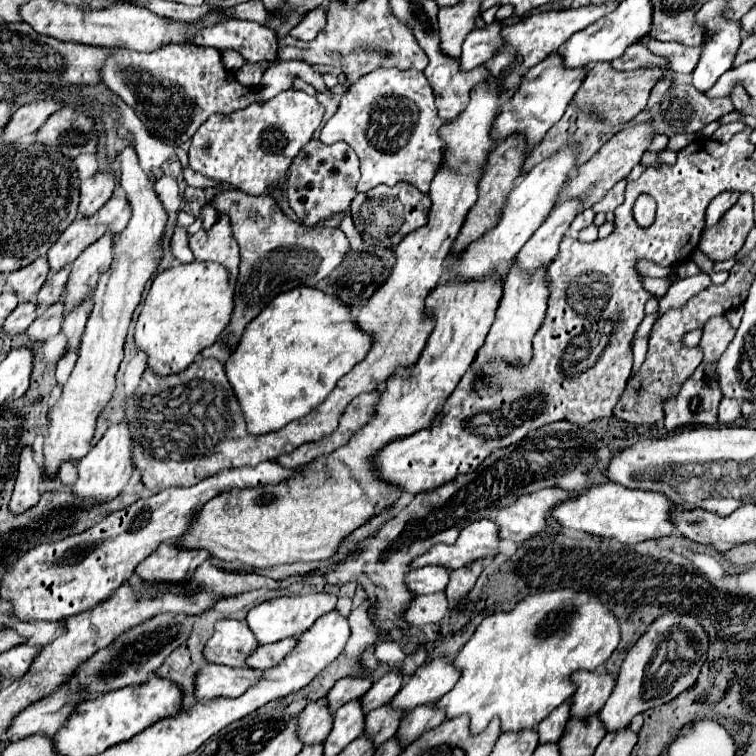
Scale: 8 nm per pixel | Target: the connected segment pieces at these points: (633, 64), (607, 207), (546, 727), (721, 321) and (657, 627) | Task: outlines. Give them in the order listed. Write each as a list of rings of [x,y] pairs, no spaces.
[[[647,37],[637,41],[635,45],[627,47],[627,51],[611,61],[611,65],[617,69],[617,71],[627,71],[627,69],[637,69],[637,67],[665,67],[667,65],[667,57],[661,57],[661,55],[655,55],[647,49]]]
[[[621,179],[615,187],[611,187],[607,191],[607,195],[601,201],[597,201],[593,205],[593,211],[595,213],[599,213],[599,211],[605,211],[605,213],[607,211],[615,211],[625,201],[625,187],[627,187],[627,179]]]
[[[571,699],[561,703],[555,711],[551,711],[541,723],[539,723],[539,743],[557,743],[565,731],[565,725],[569,721],[569,709],[571,709]]]
[[[725,315],[711,317],[703,327],[703,339],[699,345],[705,353],[705,361],[717,361],[729,347],[729,341],[733,341],[733,337],[735,329],[729,325]]]
[[[687,613],[659,615],[641,635],[641,639],[629,649],[621,665],[617,685],[599,713],[605,729],[617,731],[621,727],[627,727],[637,713],[665,705],[679,693],[691,689],[707,659],[707,651],[709,635],[701,627],[697,617]]]

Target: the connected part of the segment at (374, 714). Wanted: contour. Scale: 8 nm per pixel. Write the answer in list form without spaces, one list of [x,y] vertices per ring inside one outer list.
[[[385,703],[377,709],[373,709],[369,715],[367,715],[367,721],[365,721],[365,735],[373,739],[375,747],[379,747],[381,743],[389,741],[397,729],[399,729],[399,723],[401,723],[401,717],[403,717],[403,711],[397,711],[391,707],[391,703]]]

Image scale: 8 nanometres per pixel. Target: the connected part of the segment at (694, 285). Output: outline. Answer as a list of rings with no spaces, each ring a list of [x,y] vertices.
[[[701,271],[699,275],[687,277],[687,279],[679,279],[675,285],[669,287],[667,295],[659,301],[659,315],[665,313],[665,309],[669,307],[679,307],[687,299],[691,299],[691,295],[695,295],[697,291],[703,291],[709,285],[711,285],[711,279],[705,271]]]

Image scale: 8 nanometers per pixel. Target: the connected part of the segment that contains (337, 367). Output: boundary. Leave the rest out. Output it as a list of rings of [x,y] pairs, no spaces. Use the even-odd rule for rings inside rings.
[[[295,287],[273,299],[261,315],[257,315],[243,331],[239,345],[225,361],[225,373],[233,387],[233,393],[241,405],[241,413],[247,423],[249,435],[265,435],[279,431],[287,423],[305,417],[313,407],[321,405],[337,381],[363,359],[371,347],[369,335],[365,335],[349,319],[349,307],[341,305],[337,297],[325,295],[319,289]]]

